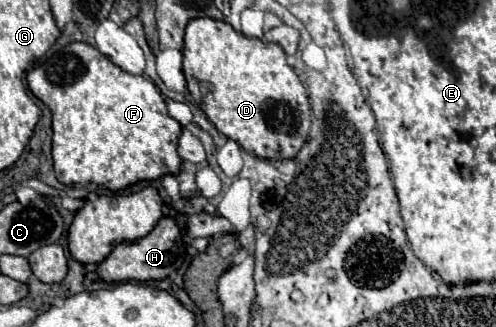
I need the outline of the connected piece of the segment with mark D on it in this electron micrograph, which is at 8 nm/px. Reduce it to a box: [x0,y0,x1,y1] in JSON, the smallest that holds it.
[183,19,311,159]

